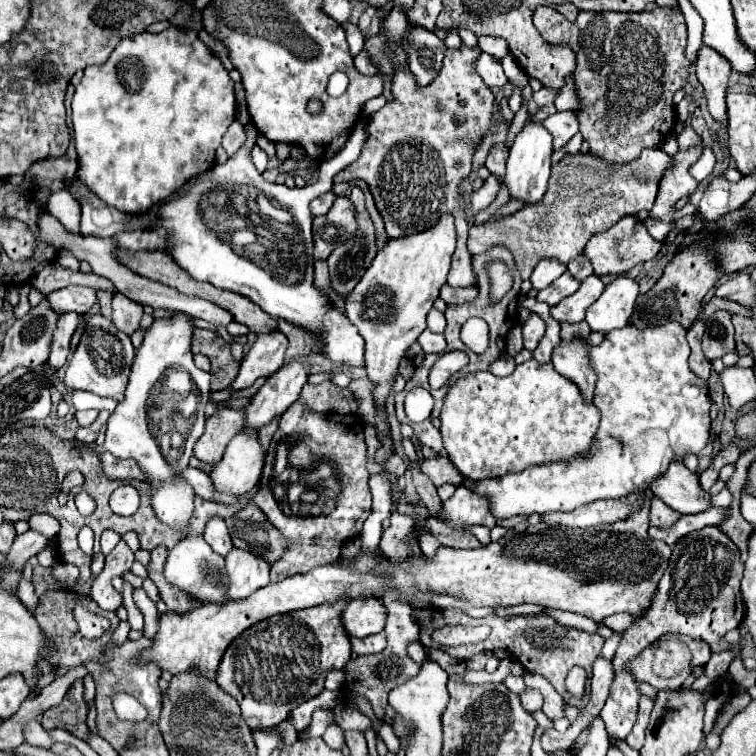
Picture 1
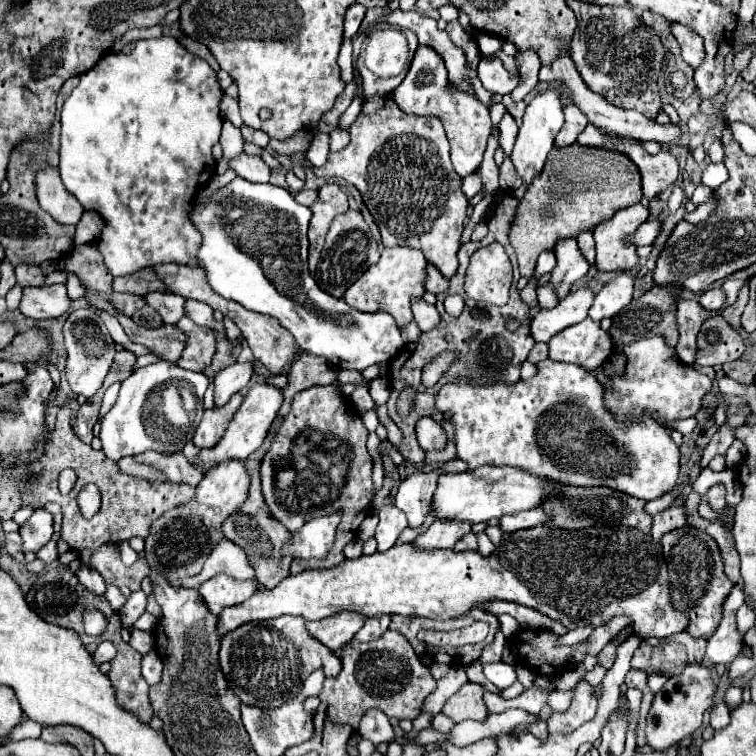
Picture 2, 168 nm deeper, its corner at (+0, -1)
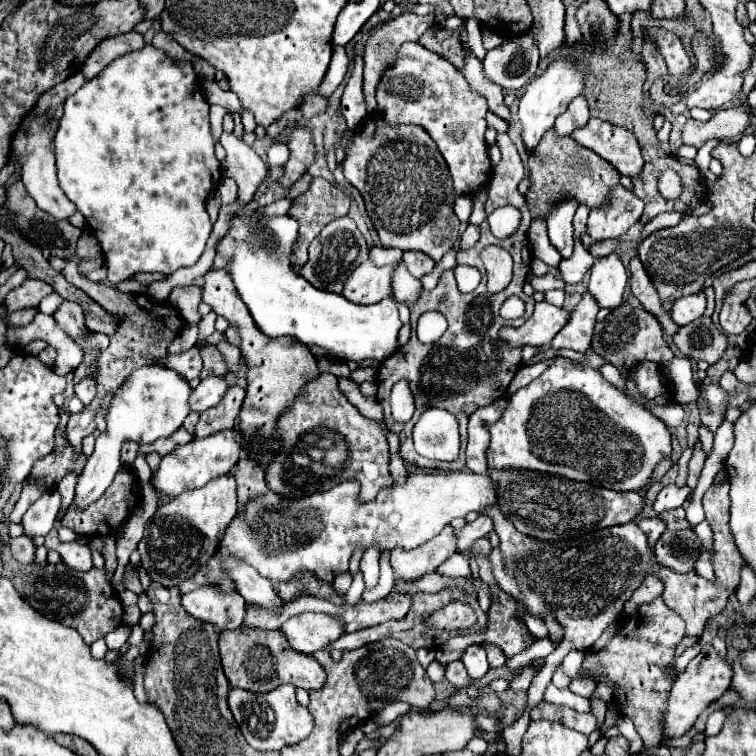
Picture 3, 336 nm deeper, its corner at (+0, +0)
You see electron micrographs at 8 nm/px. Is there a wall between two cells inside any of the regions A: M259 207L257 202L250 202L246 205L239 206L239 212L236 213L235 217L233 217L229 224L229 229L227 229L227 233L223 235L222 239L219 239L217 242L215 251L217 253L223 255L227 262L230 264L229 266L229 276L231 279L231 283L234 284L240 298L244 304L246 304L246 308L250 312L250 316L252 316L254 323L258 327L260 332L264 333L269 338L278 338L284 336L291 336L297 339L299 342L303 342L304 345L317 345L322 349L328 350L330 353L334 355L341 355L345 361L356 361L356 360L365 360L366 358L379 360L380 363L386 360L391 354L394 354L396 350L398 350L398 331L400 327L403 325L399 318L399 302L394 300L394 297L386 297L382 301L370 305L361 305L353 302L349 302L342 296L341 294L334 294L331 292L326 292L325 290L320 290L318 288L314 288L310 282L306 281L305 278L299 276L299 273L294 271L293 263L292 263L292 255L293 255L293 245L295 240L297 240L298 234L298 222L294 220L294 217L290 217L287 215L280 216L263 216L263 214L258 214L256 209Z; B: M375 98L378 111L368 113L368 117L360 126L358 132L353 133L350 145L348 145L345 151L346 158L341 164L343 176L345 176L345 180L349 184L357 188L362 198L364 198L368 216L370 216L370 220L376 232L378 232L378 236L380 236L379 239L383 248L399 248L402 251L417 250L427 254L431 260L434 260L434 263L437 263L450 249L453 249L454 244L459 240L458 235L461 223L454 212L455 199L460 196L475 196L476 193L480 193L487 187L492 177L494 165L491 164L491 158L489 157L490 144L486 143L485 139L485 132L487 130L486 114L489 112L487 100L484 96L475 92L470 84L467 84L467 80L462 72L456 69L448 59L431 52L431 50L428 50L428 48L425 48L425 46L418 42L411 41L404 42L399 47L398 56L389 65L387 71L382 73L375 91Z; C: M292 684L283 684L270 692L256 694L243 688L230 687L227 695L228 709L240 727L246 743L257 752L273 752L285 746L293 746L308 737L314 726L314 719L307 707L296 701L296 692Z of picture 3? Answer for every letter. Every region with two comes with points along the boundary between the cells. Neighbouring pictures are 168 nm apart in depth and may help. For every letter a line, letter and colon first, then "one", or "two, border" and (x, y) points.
A: one
B: two, border (378, 110), (387, 124), (412, 124), (424, 130), (445, 161), (455, 198)
C: one

